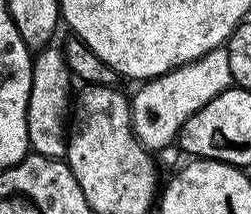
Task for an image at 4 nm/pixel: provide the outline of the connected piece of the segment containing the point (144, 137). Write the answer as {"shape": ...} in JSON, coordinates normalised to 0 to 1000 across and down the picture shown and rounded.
{"shape":[[[884,224],[825,243],[805,271],[781,271],[773,290],[749,290],[725,308],[701,308],[629,364],[598,364],[546,421],[546,444],[526,444],[522,509],[530,519],[530,612],[566,682],[598,710],[637,710],[693,678],[705,621],[729,598],[729,579],[825,467],[857,467],[873,430],[916,416],[928,402],[920,355],[920,299],[904,299],[904,243]]]}

